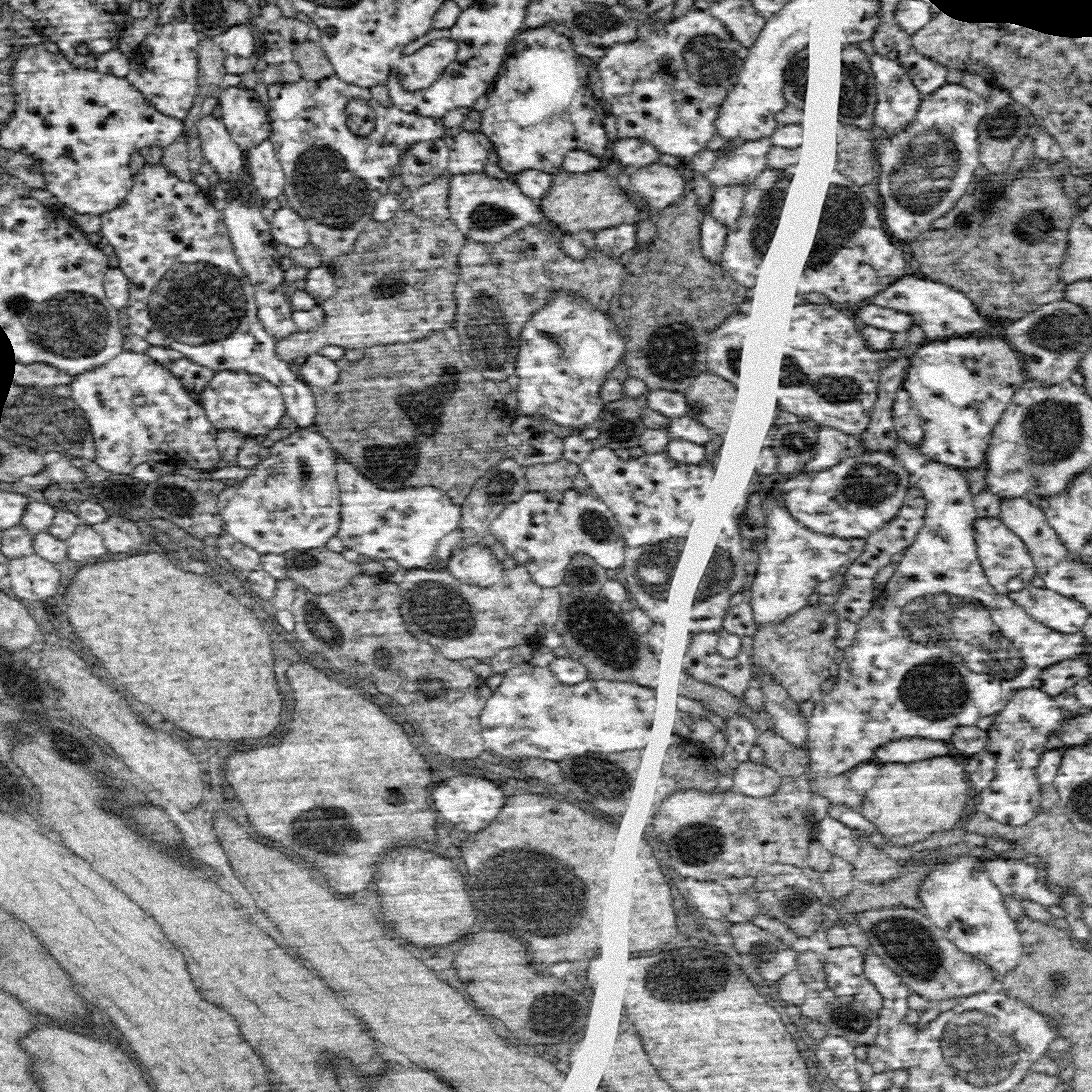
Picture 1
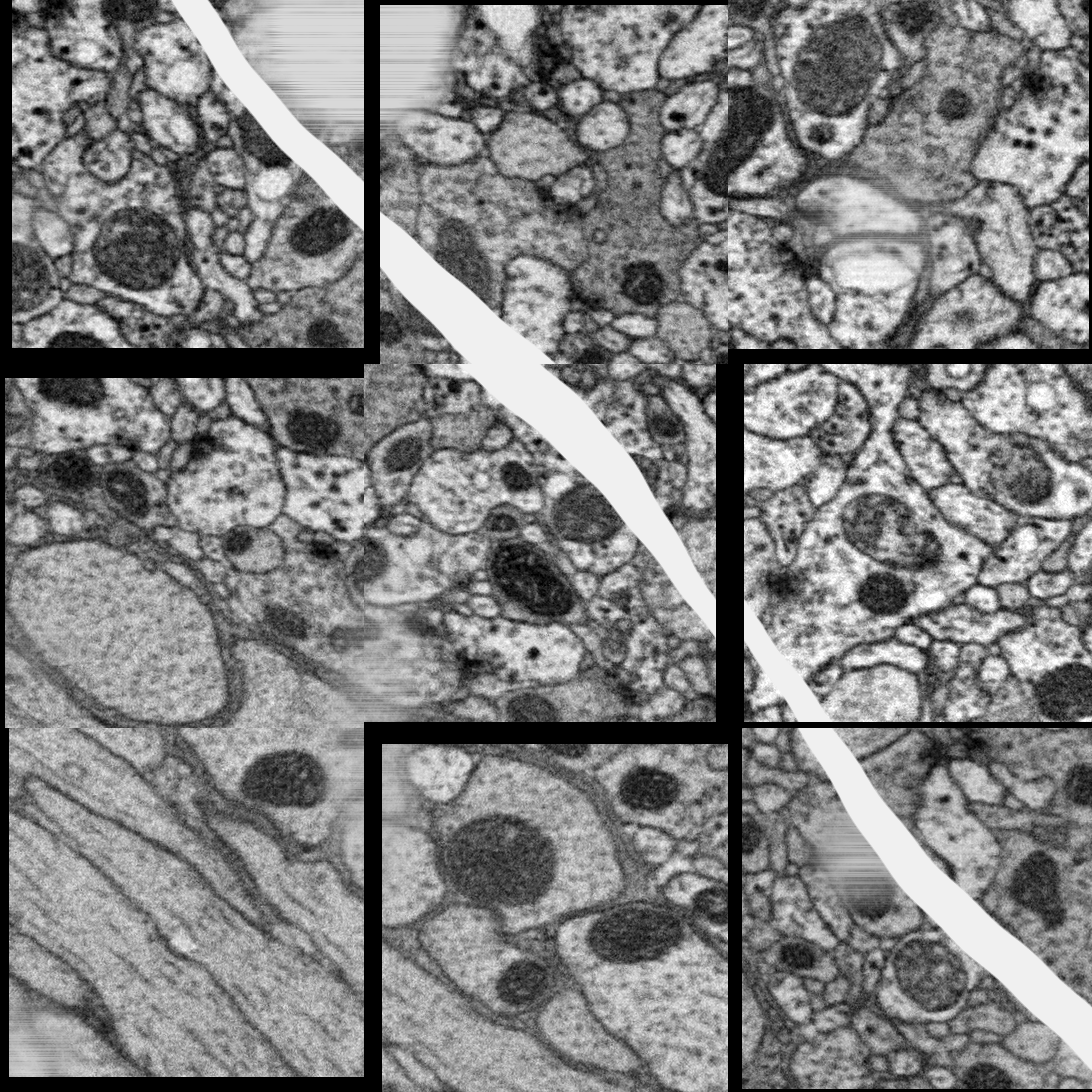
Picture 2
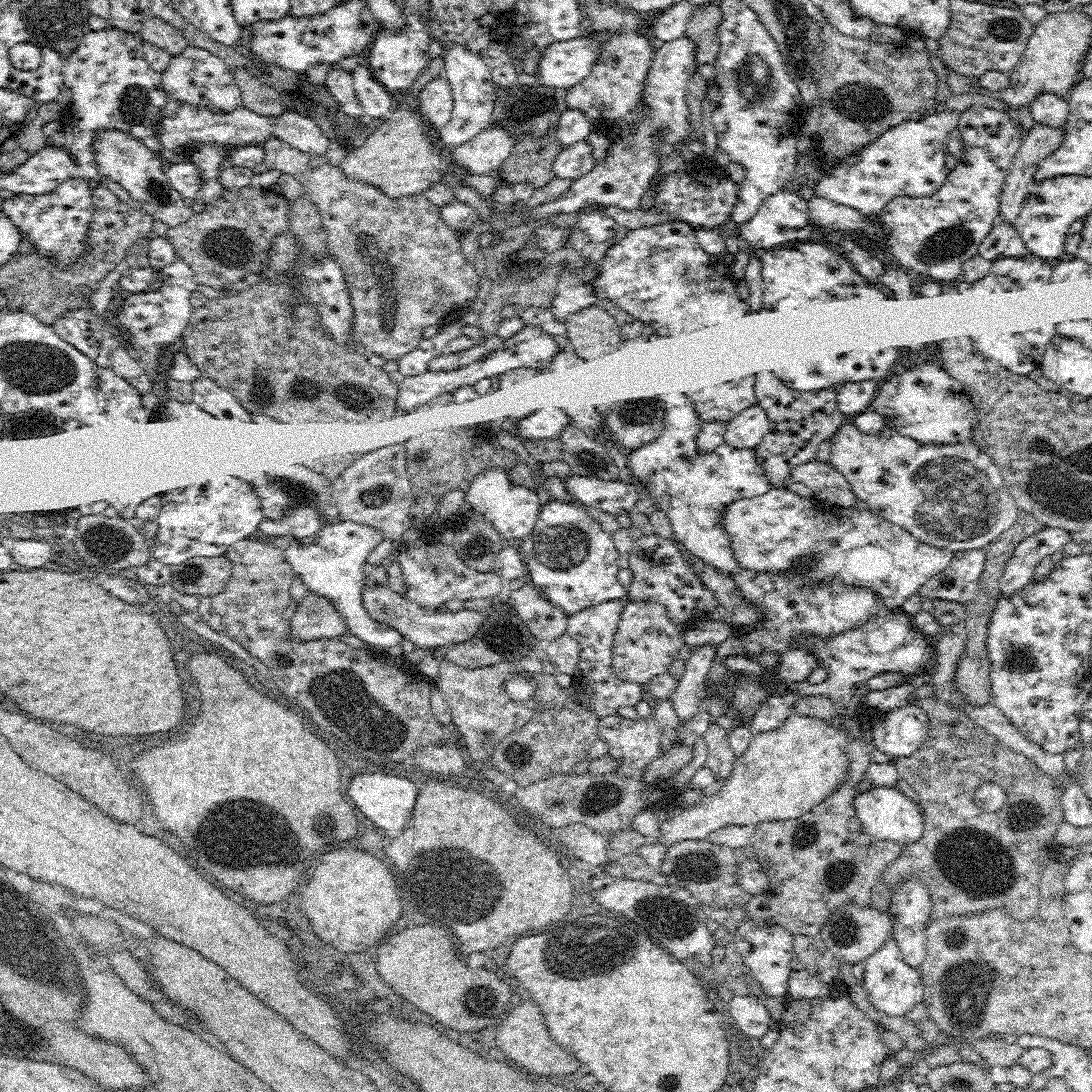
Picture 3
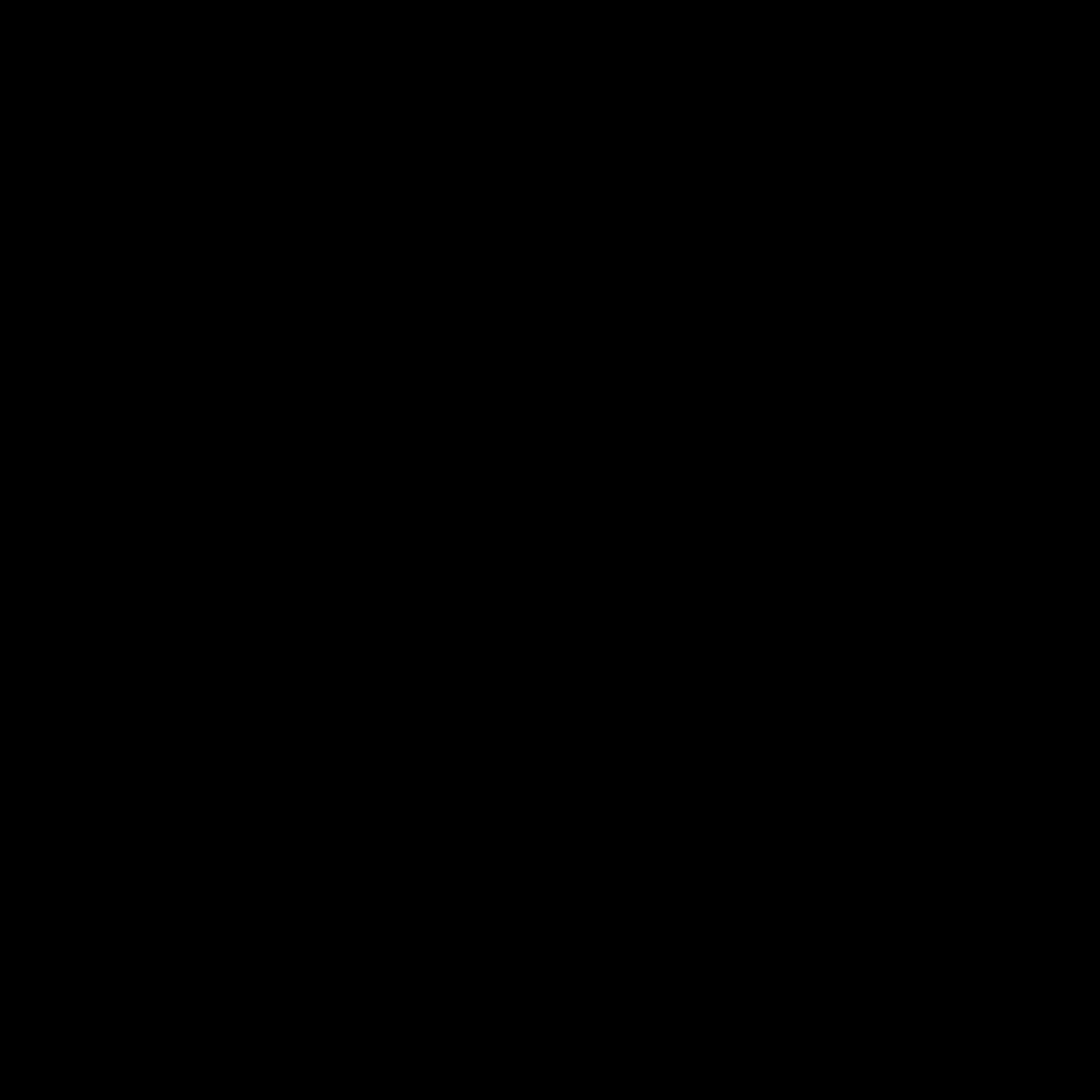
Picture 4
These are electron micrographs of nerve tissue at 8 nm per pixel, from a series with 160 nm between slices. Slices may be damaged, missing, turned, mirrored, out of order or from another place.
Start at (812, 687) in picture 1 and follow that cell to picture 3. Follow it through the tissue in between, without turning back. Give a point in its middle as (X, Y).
(648, 644)

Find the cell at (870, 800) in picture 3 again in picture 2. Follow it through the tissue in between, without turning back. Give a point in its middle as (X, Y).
(974, 778)

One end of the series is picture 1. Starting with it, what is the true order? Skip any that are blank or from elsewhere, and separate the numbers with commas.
1, 2, 3

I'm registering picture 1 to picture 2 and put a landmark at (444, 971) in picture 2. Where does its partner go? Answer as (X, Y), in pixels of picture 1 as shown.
(465, 995)

